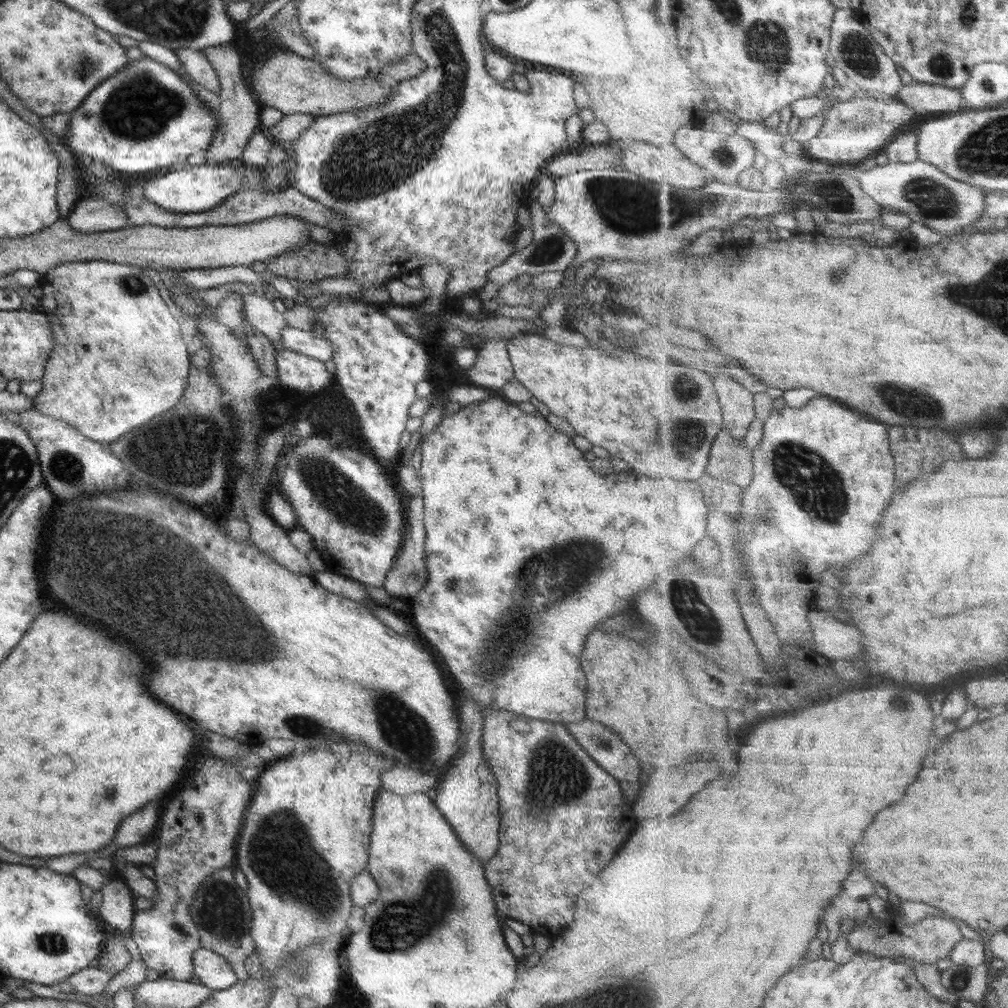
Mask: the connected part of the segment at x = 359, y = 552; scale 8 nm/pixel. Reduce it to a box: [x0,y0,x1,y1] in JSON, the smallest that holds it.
[276,434,403,588]

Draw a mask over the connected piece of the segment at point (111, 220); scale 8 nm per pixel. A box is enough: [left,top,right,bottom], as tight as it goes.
[65,197,129,233]

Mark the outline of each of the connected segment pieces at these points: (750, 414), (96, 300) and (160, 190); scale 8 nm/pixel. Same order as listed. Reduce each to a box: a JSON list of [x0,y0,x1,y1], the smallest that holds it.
[[713,373,755,440],[30,261,189,445],[143,162,242,213]]

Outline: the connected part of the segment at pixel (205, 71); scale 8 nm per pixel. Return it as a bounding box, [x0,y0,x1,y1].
[174,48,218,96]

